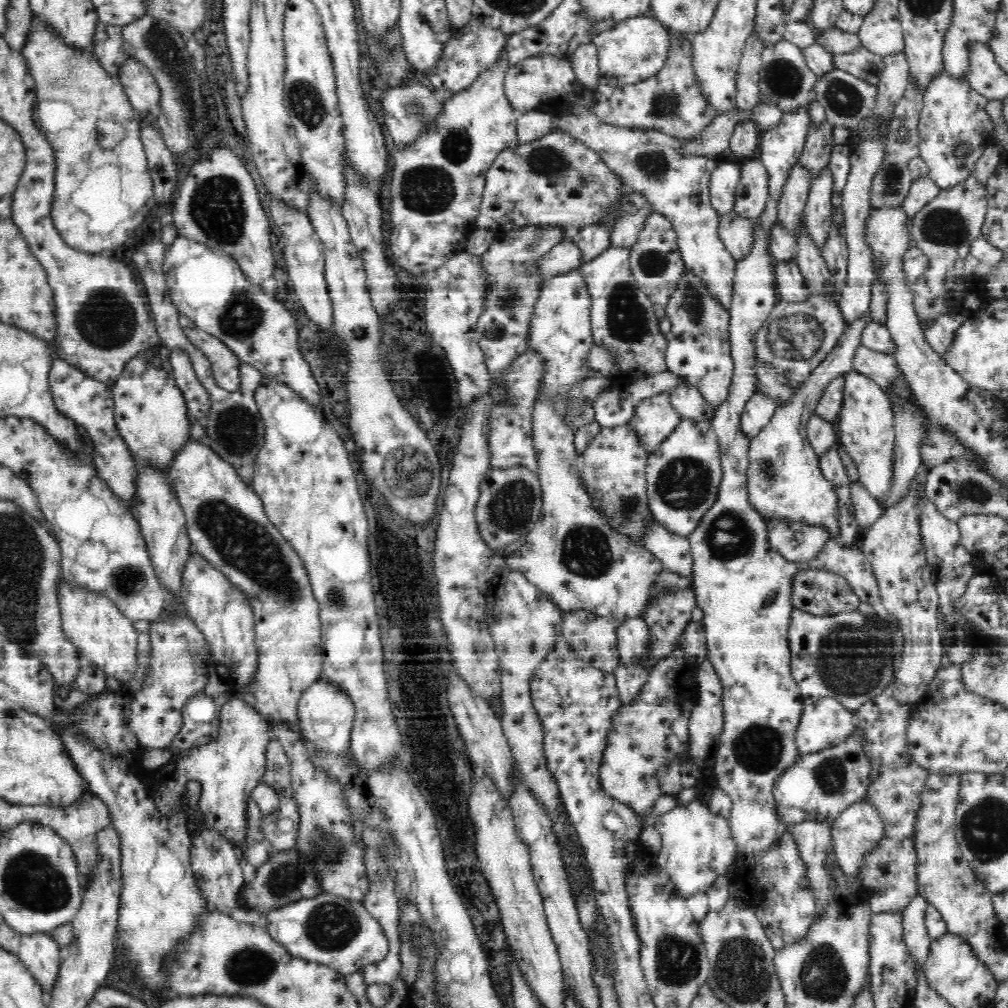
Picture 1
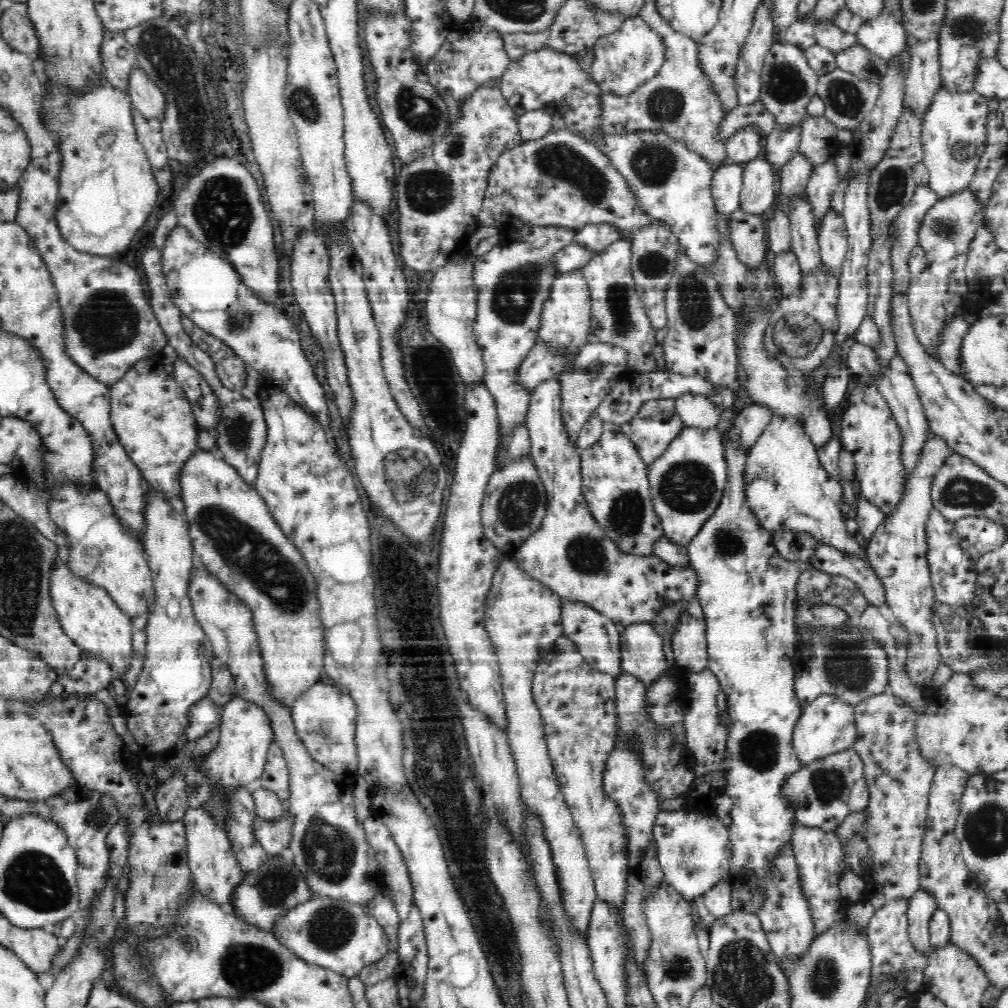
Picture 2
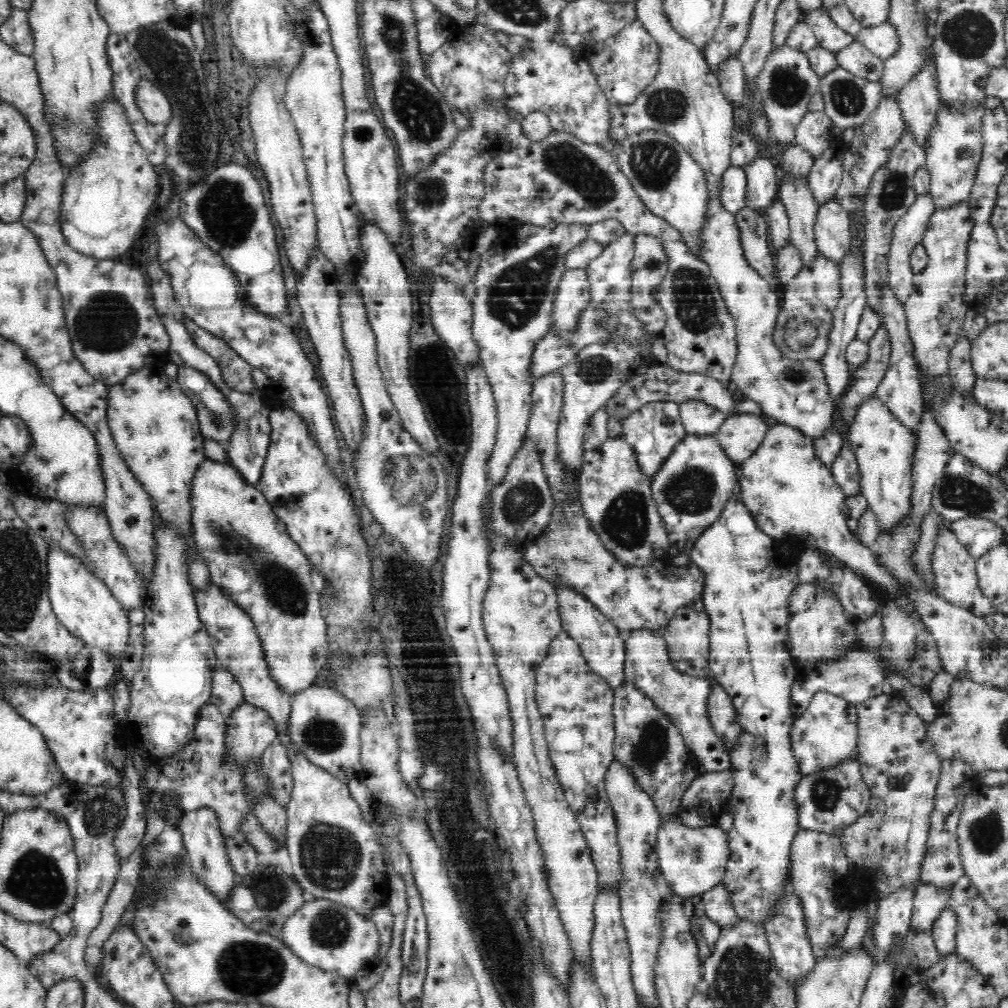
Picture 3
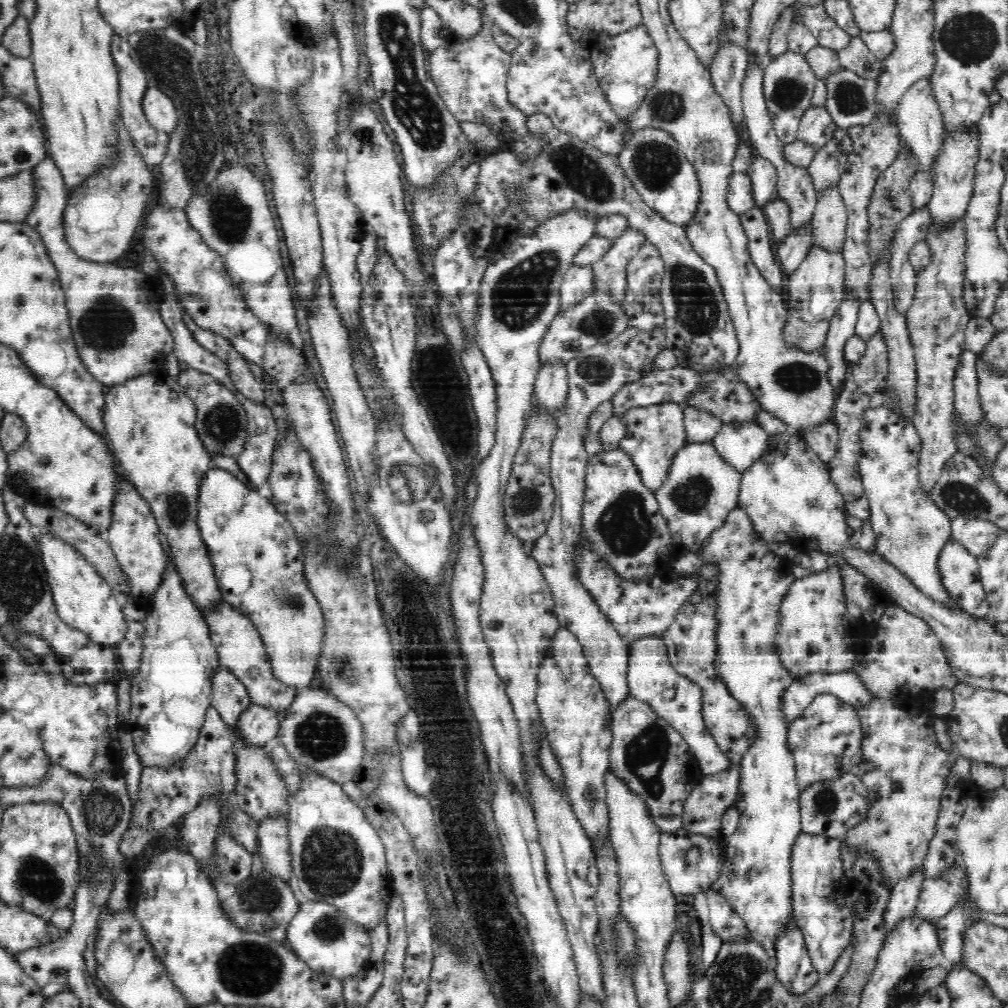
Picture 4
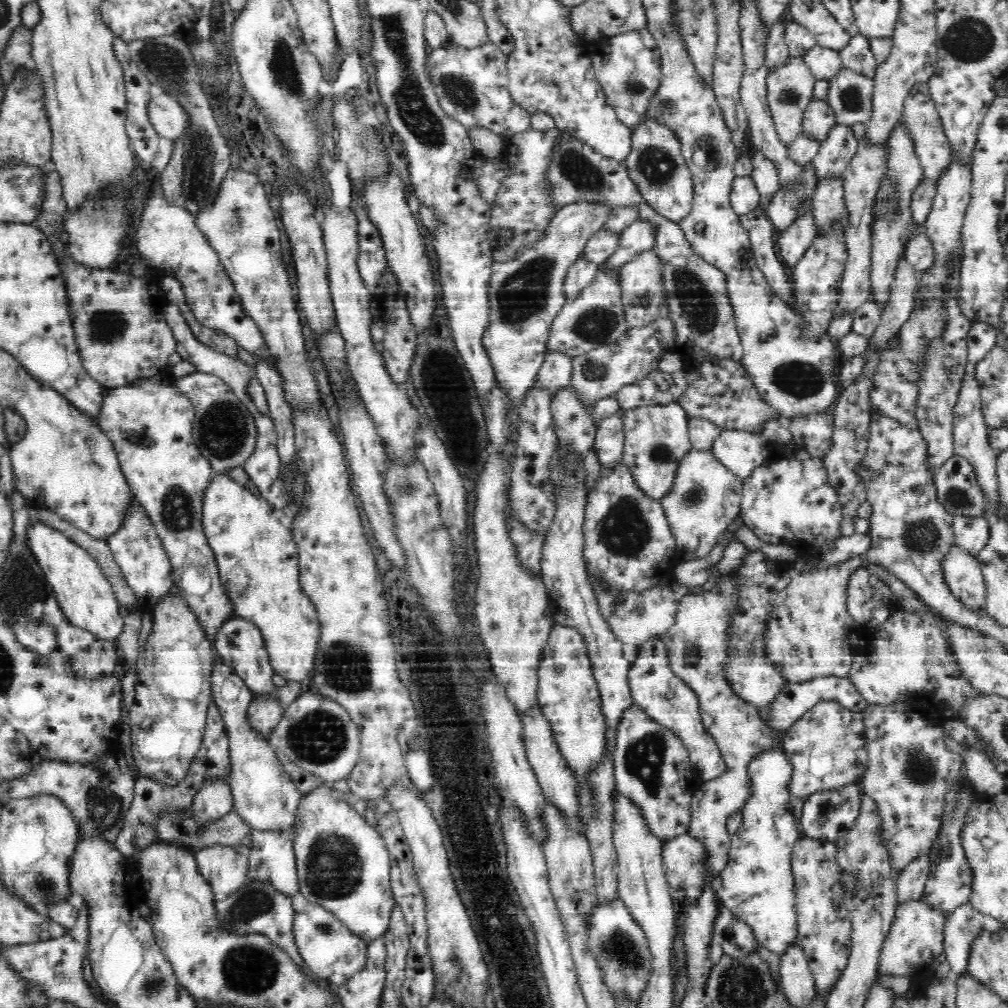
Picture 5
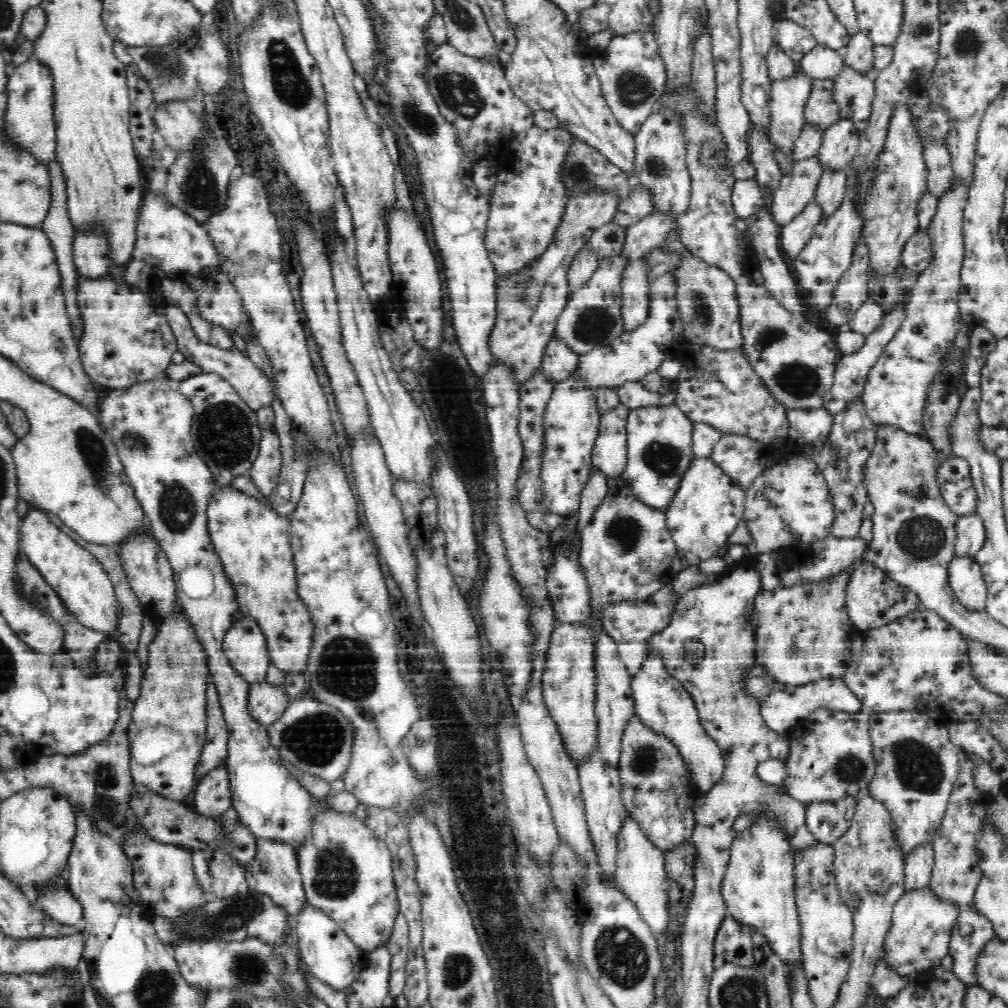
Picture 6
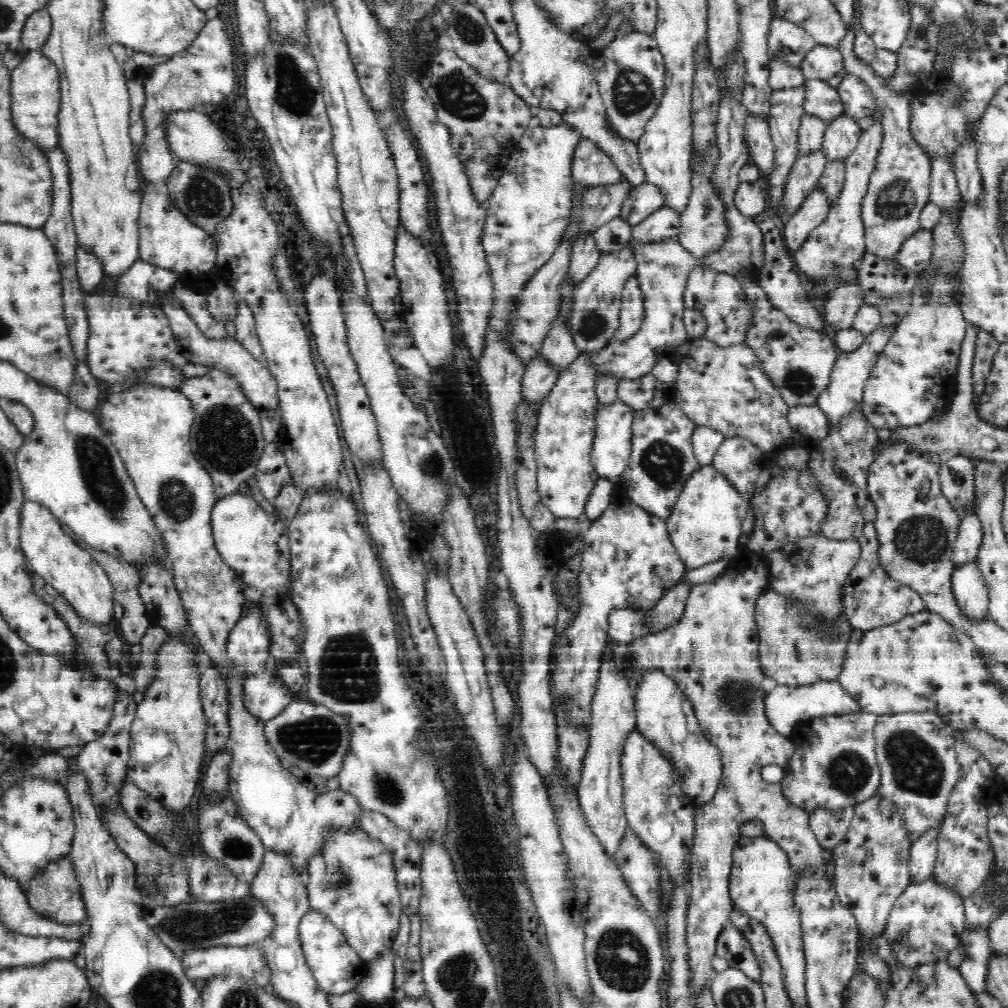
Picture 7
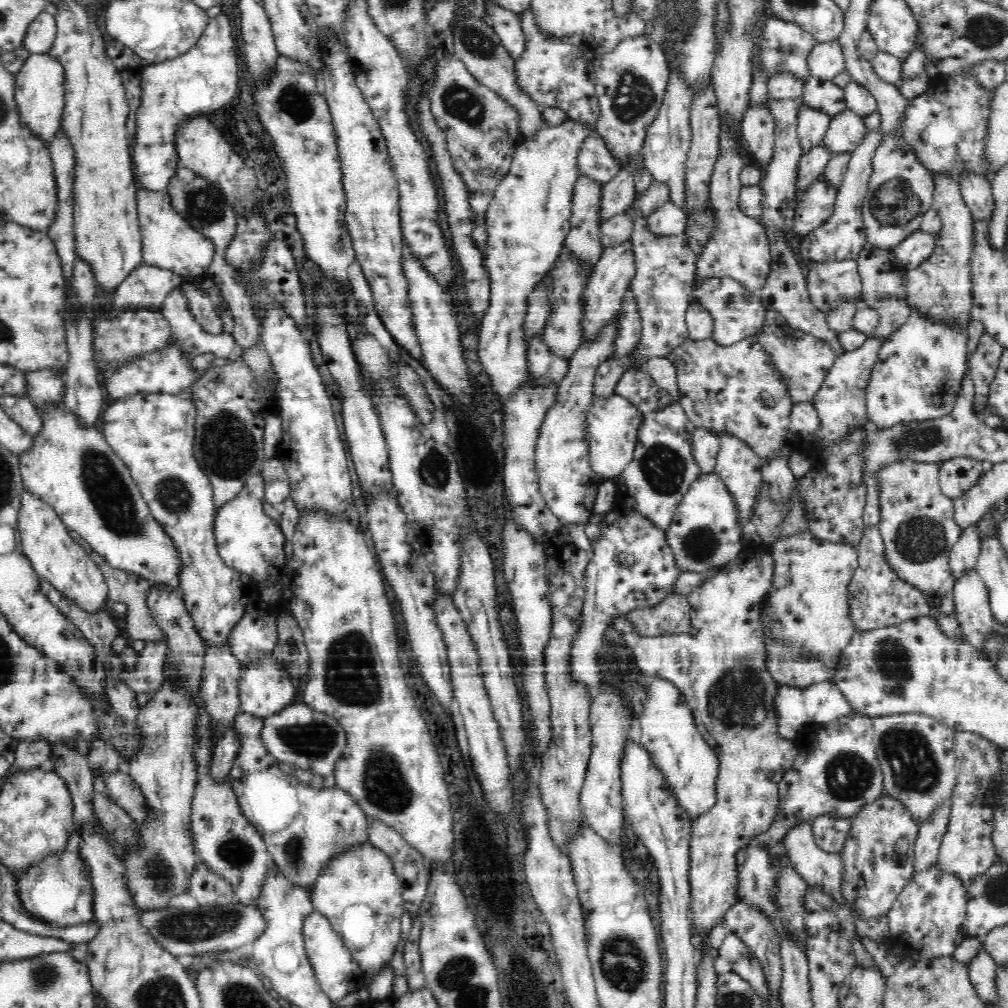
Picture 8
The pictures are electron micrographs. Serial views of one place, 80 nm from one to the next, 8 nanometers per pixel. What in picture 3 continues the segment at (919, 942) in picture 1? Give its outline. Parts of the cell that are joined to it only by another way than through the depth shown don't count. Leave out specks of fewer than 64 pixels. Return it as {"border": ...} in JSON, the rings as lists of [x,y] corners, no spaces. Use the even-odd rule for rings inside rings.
{"border":[[[921,883],[916,891],[911,925],[914,929],[930,931],[940,914],[950,908],[949,902],[954,898],[954,889],[932,883]]]}

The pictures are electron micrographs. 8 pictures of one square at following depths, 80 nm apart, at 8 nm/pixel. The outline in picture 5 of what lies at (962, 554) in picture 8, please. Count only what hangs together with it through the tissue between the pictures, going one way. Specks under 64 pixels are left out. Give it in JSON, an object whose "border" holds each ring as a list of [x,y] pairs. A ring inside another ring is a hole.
{"border":[[[956,516],[953,531],[956,535],[956,547],[973,557],[978,556],[990,536],[988,523],[981,516]]]}

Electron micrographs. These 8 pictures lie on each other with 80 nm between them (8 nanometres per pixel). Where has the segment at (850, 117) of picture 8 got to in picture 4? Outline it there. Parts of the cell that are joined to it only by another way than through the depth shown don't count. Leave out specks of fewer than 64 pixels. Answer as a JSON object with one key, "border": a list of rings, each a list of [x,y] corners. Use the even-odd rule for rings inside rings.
{"border":[[[838,127],[834,131],[834,136],[817,150],[815,157],[806,166],[817,190],[839,182],[846,171],[847,158],[853,151],[853,144],[848,129]]]}

